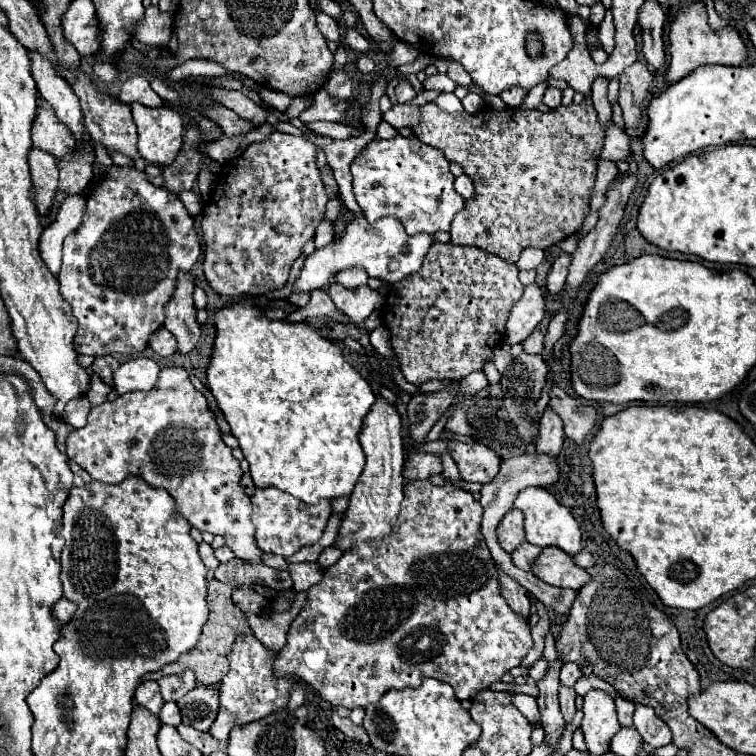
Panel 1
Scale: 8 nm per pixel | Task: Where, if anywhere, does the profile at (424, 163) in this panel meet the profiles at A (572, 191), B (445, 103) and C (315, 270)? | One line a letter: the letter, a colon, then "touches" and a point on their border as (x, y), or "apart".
A: touches (434, 147)
B: apart
C: touches (400, 223)

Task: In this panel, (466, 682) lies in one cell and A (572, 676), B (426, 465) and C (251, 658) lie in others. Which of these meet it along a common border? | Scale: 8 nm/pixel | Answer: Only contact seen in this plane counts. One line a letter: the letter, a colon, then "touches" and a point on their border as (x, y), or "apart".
A: apart
B: touches (417, 479)
C: touches (282, 676)

